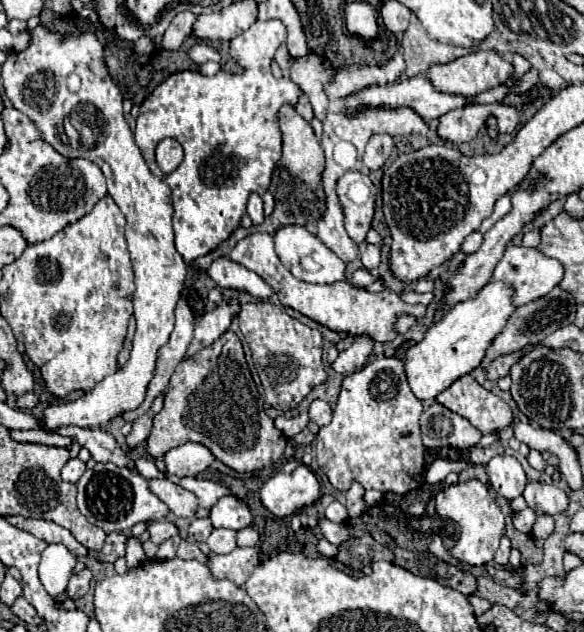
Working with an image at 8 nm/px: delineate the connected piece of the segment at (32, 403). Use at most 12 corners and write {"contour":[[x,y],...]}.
{"contour":[[33,392],[17,396],[19,410],[31,410],[39,404]]}

